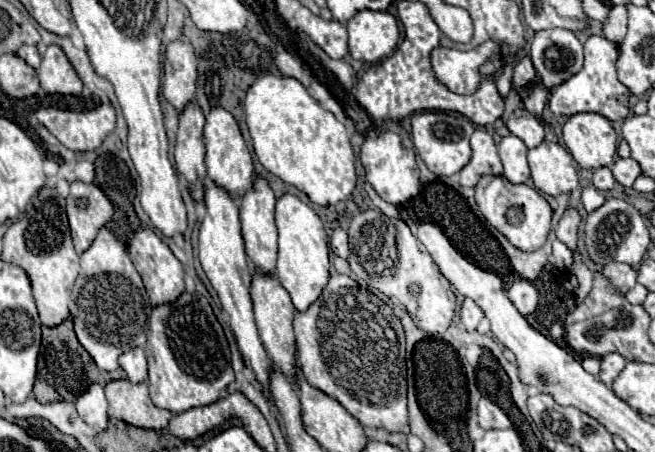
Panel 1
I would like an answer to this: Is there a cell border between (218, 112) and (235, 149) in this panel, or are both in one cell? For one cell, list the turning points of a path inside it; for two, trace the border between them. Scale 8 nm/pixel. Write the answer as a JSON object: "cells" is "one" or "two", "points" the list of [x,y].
{"cells":"one","points":[[224,133]]}

